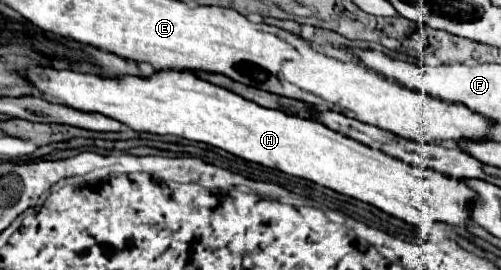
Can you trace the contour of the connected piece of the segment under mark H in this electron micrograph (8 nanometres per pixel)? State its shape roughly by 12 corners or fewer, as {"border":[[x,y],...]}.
{"border":[[32,67],[134,131],[208,143],[416,227],[478,193],[196,77]]}

